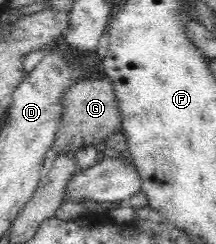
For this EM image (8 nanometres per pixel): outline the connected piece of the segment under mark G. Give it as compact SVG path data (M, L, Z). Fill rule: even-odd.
M106 78L84 79L73 84L63 94L63 113L59 129L56 131L51 149L47 152L46 160L51 162L58 152L75 154L80 146L100 144L111 134L121 130L121 116L117 98L114 94L112 80Z

